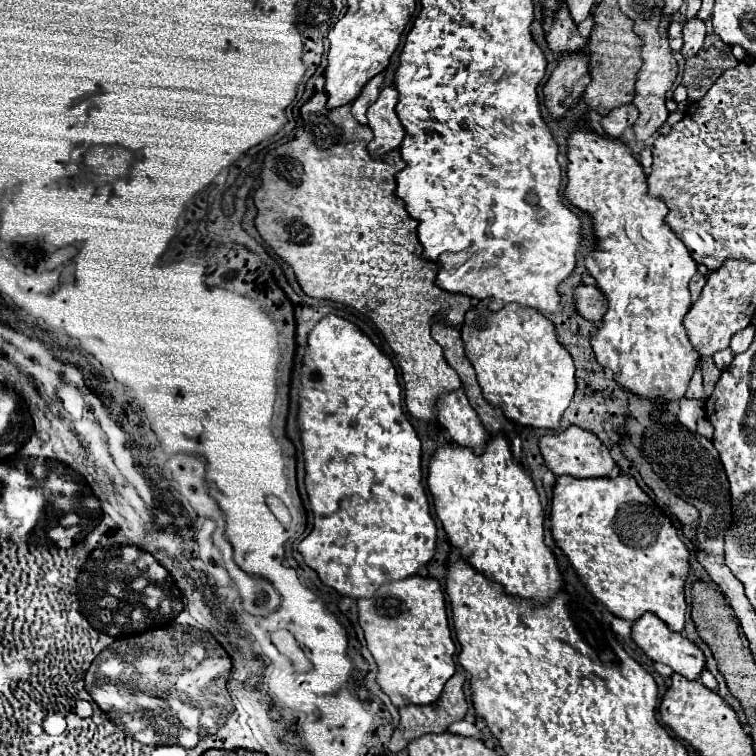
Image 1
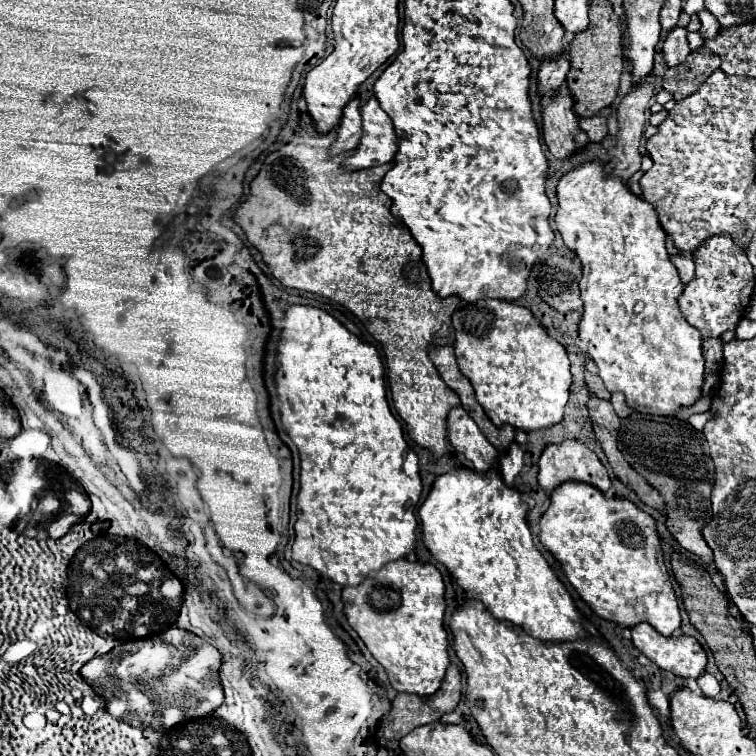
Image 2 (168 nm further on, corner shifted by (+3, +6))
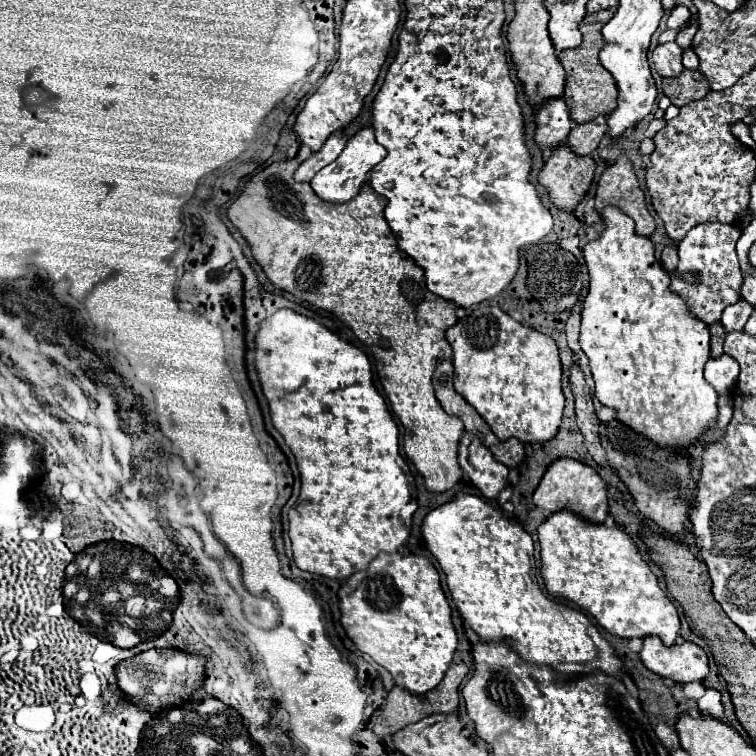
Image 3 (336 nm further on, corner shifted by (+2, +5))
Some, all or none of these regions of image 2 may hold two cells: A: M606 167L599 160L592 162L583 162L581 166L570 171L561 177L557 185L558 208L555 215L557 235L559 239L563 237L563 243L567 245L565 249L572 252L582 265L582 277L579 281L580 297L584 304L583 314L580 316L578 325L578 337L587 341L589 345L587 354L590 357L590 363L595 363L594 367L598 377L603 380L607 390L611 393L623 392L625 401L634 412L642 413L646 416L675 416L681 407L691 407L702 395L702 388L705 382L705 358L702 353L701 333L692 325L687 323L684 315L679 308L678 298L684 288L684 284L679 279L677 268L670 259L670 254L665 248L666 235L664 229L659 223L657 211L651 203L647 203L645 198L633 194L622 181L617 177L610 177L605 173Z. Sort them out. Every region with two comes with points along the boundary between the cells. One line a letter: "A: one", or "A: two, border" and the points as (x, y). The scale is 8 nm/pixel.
A: one

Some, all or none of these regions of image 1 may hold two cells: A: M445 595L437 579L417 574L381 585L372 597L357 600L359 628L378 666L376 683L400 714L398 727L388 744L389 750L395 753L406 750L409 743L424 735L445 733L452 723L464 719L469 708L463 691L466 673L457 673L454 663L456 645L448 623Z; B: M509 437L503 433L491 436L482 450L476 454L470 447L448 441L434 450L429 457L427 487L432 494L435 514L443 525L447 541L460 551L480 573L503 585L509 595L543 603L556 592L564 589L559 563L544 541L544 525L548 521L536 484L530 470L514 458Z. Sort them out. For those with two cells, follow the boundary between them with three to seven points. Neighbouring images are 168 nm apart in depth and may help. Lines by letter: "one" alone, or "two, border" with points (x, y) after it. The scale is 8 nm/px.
A: two, border (455, 671), (443, 685), (436, 698), (431, 702), (427, 704), (408, 703), (398, 708)
B: one

